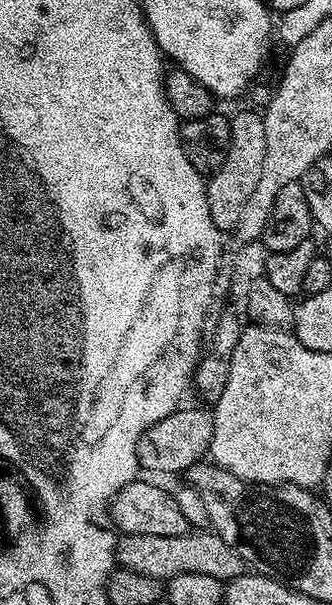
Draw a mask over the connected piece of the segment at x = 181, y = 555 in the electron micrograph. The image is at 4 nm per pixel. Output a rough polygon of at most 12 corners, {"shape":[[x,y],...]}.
{"shape":[[210,529],[177,537],[123,535],[115,562],[164,581],[245,571]]}

